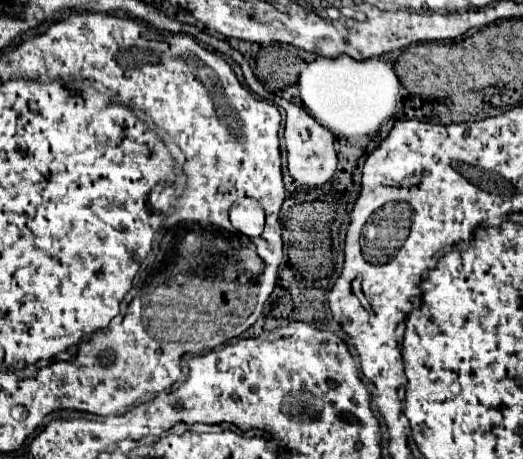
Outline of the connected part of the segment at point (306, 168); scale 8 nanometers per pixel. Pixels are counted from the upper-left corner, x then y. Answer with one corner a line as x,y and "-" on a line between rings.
282,99
282,109
286,113
286,125
284,125
284,139
286,139
286,149
288,149
288,171
290,175
300,181
302,185
318,187
330,181
330,177
336,173
336,151
334,151
334,135
318,125
314,117
310,117
302,107
296,103
284,101

